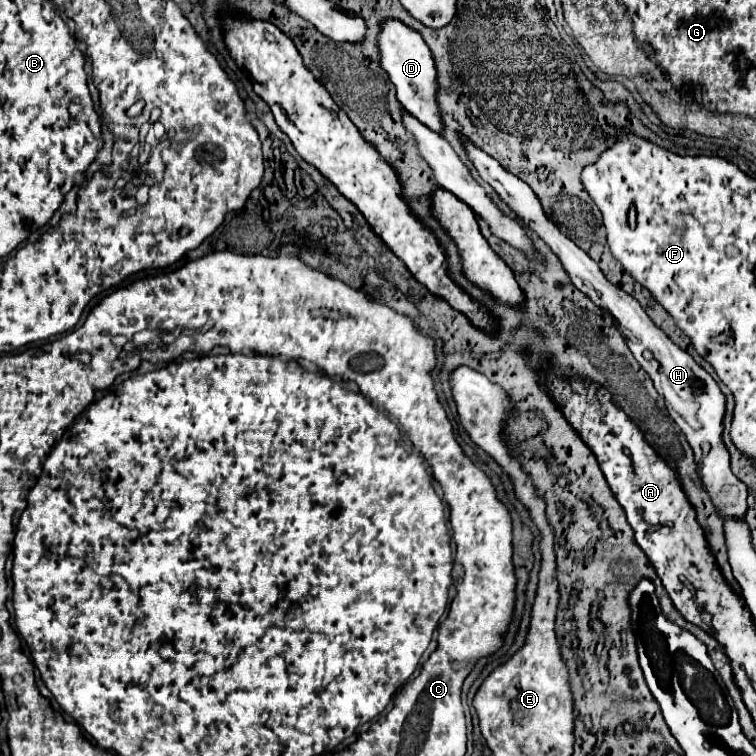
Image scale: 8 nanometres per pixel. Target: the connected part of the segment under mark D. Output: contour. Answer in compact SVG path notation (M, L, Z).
M395 18L381 20L379 34L377 34L377 50L379 50L379 64L389 74L389 80L395 84L397 100L401 102L401 106L417 120L421 120L425 126L429 126L433 132L441 132L441 120L435 104L437 70L435 70L431 50L423 42L421 34L411 26L403 24L401 20Z

